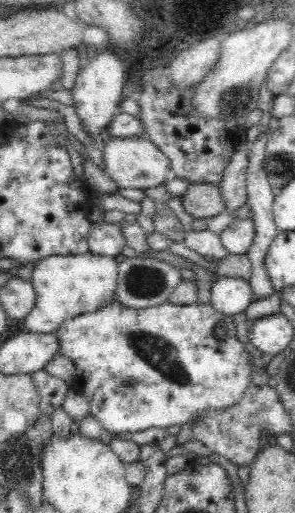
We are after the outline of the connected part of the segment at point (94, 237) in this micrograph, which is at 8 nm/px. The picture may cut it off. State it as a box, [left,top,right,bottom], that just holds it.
[87,224,126,257]

